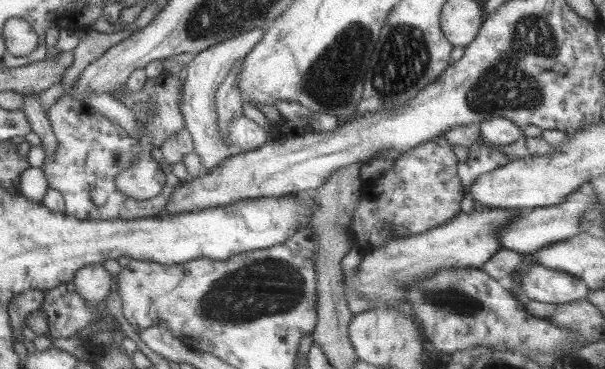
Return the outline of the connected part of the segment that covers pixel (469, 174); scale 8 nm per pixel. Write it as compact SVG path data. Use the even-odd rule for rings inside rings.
M479 142L473 143L469 149L469 157L465 161L459 161L458 174L462 178L465 192L471 190L471 184L477 176L492 172L507 163L507 158L499 151L487 148Z

